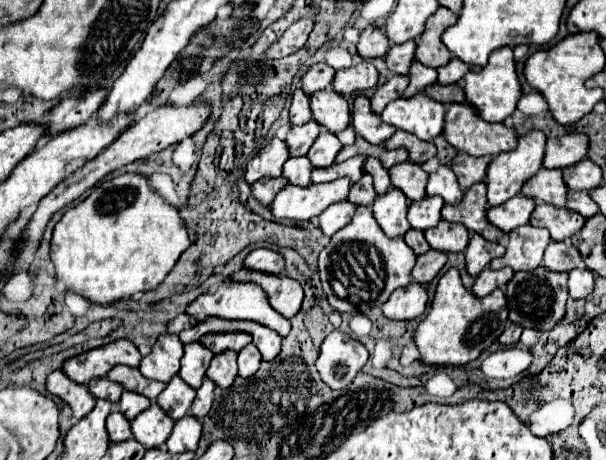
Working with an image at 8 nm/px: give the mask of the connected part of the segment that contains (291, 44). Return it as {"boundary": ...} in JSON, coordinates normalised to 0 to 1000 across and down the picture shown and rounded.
{"boundary":[[[512,37],[492,41],[488,50],[482,50],[469,67],[469,76],[455,93],[446,98],[446,107],[439,111],[436,128],[442,128],[442,133],[446,128],[465,128],[465,124],[498,107],[505,98],[505,89],[508,89],[508,76],[512,76],[515,59],[518,59],[518,41],[512,41]]]}

